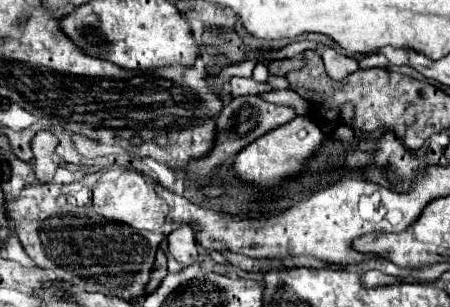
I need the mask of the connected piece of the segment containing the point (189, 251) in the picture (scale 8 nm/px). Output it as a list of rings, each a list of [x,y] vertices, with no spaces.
[[[183,225],[181,229],[173,231],[169,237],[167,237],[167,243],[169,243],[169,253],[175,257],[175,261],[179,261],[181,265],[193,265],[197,263],[197,243],[195,243],[195,235],[193,231]]]

